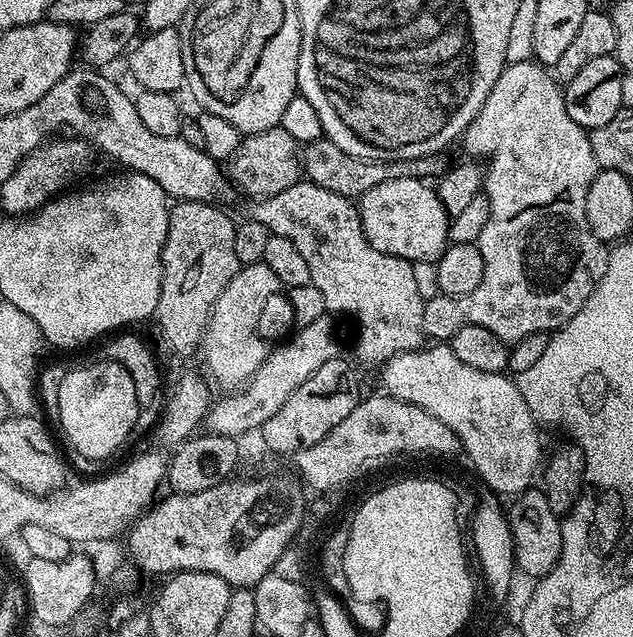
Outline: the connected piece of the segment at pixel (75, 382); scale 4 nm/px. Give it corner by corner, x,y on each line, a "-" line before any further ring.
98,360
88,366
79,366
62,375
57,392
57,421
67,442
83,458
99,462
115,454
135,430
135,421
141,417
137,388
121,364

